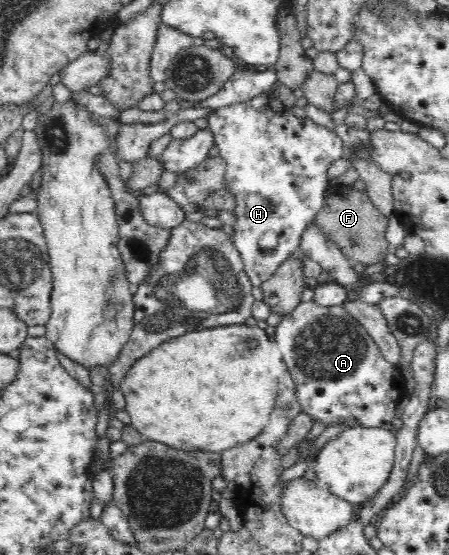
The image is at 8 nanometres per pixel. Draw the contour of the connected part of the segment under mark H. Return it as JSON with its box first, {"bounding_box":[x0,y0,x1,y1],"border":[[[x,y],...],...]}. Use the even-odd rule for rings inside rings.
{"bounding_box":[207,86,343,287],"border":[[[273,86],[251,100],[215,109],[207,121],[214,146],[219,149],[220,157],[227,165],[225,190],[235,195],[234,213],[237,221],[232,241],[243,257],[245,272],[253,286],[261,287],[277,270],[277,266],[291,252],[300,248],[302,234],[323,208],[327,188],[330,188],[327,168],[331,162],[343,156],[343,143],[336,131],[316,125],[307,117],[293,115],[290,108],[283,105],[278,90]]]}

